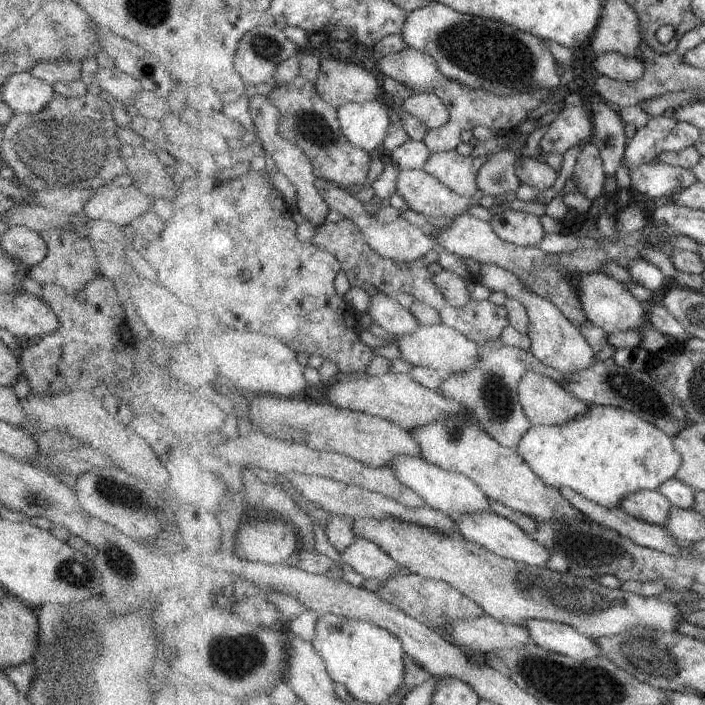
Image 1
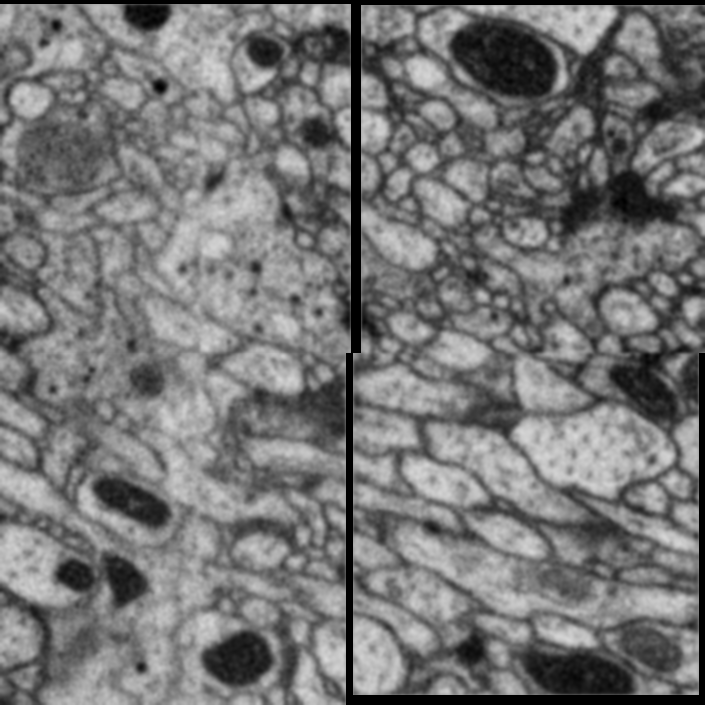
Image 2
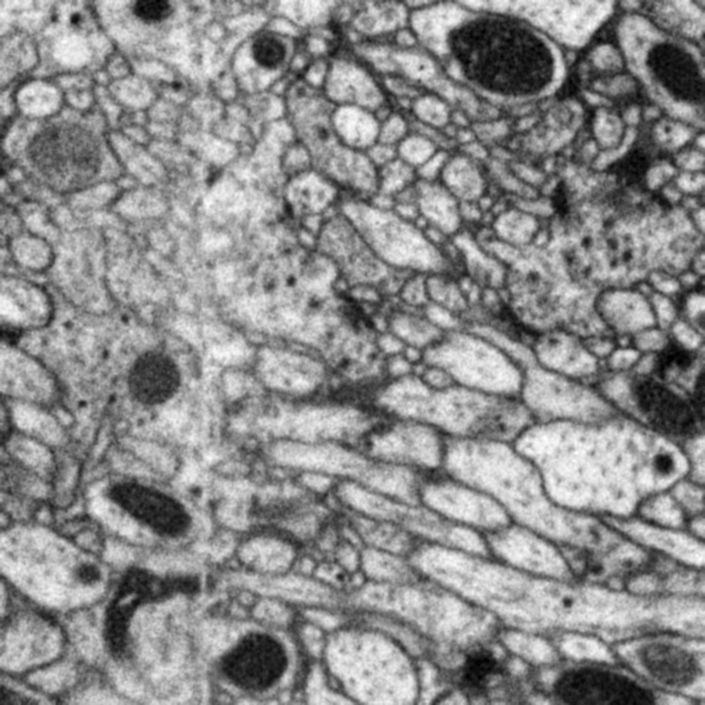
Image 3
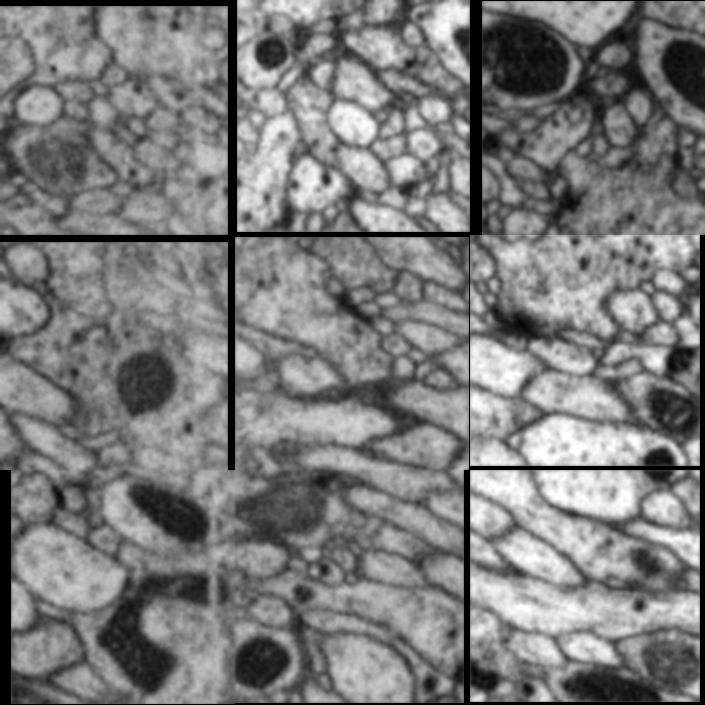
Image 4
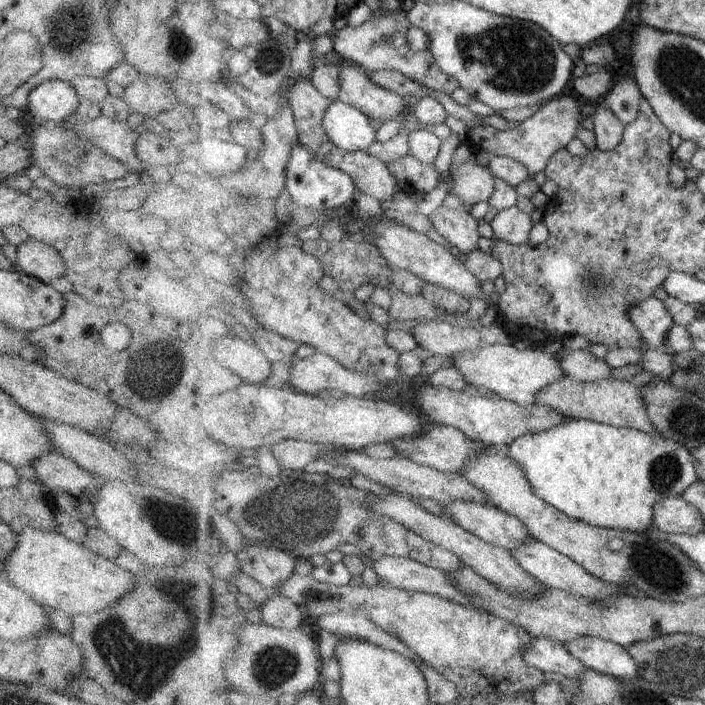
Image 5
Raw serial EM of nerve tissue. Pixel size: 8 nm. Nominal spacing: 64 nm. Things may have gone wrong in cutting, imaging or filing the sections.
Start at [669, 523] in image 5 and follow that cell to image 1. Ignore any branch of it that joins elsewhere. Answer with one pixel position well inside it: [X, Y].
[652, 506]

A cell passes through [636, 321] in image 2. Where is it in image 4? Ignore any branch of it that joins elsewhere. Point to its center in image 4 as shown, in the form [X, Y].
[636, 311]

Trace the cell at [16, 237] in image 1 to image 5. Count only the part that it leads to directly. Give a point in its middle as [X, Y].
[35, 258]

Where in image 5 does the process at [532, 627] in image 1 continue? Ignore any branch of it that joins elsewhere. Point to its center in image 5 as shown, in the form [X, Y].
[597, 654]

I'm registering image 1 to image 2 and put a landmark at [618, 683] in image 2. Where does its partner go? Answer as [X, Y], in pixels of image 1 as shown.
[624, 694]

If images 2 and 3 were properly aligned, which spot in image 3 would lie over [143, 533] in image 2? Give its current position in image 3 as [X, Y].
[150, 534]

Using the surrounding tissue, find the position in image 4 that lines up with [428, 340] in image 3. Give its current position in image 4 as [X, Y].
[427, 341]

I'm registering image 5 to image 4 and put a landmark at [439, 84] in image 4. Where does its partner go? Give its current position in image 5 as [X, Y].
[437, 87]

